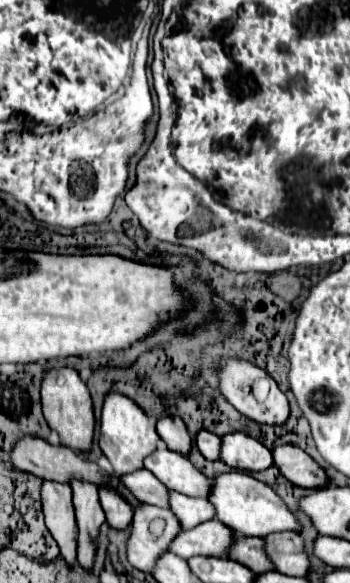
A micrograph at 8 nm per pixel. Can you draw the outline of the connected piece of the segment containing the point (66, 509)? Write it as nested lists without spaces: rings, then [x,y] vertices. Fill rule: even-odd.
[[[44,482],[42,486],[42,508],[46,526],[60,546],[60,554],[68,566],[76,564],[76,518],[72,504],[72,488],[68,484]]]

